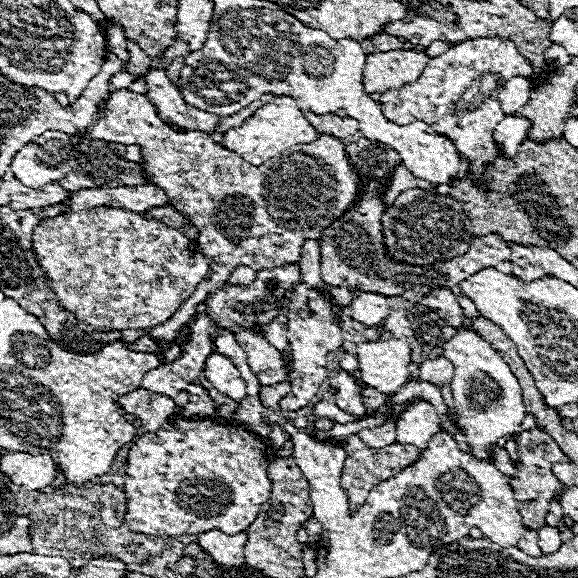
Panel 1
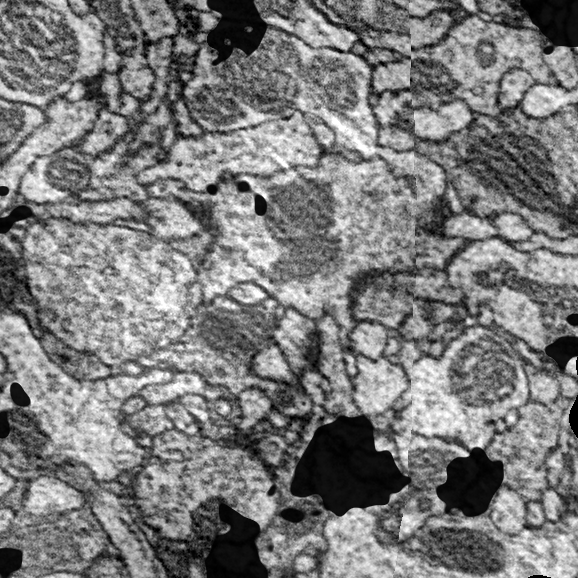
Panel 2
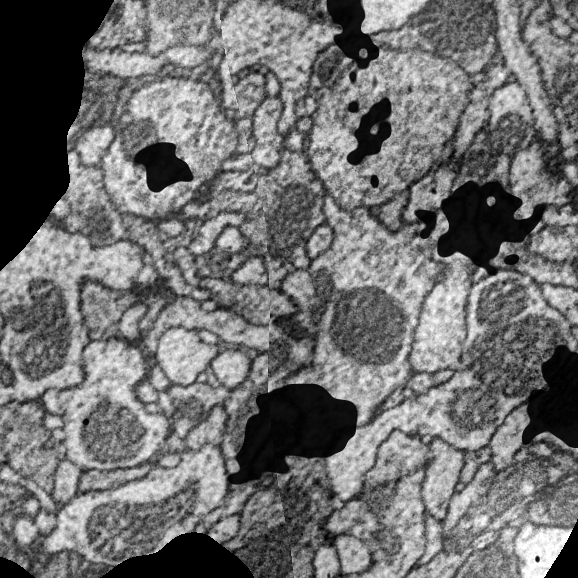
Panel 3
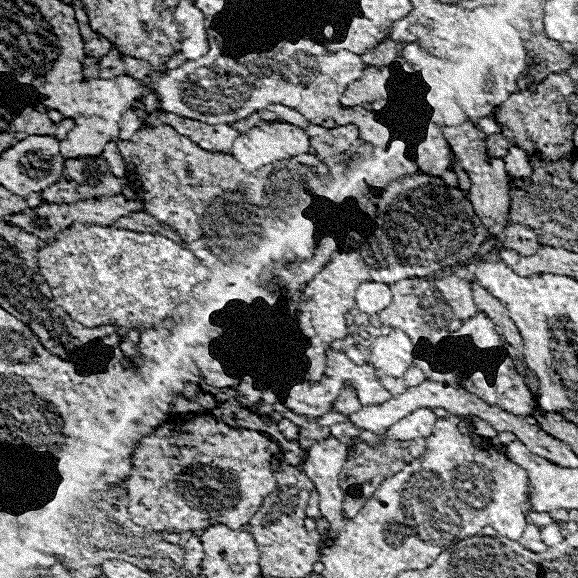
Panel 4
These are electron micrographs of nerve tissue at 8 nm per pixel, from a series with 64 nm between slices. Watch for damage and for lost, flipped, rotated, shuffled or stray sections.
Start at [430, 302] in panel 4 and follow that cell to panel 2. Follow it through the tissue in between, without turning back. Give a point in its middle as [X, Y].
[422, 317]

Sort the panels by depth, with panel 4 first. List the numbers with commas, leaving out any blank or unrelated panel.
4, 1, 3, 2

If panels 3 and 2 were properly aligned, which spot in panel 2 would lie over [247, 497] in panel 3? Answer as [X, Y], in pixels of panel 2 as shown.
[481, 223]

